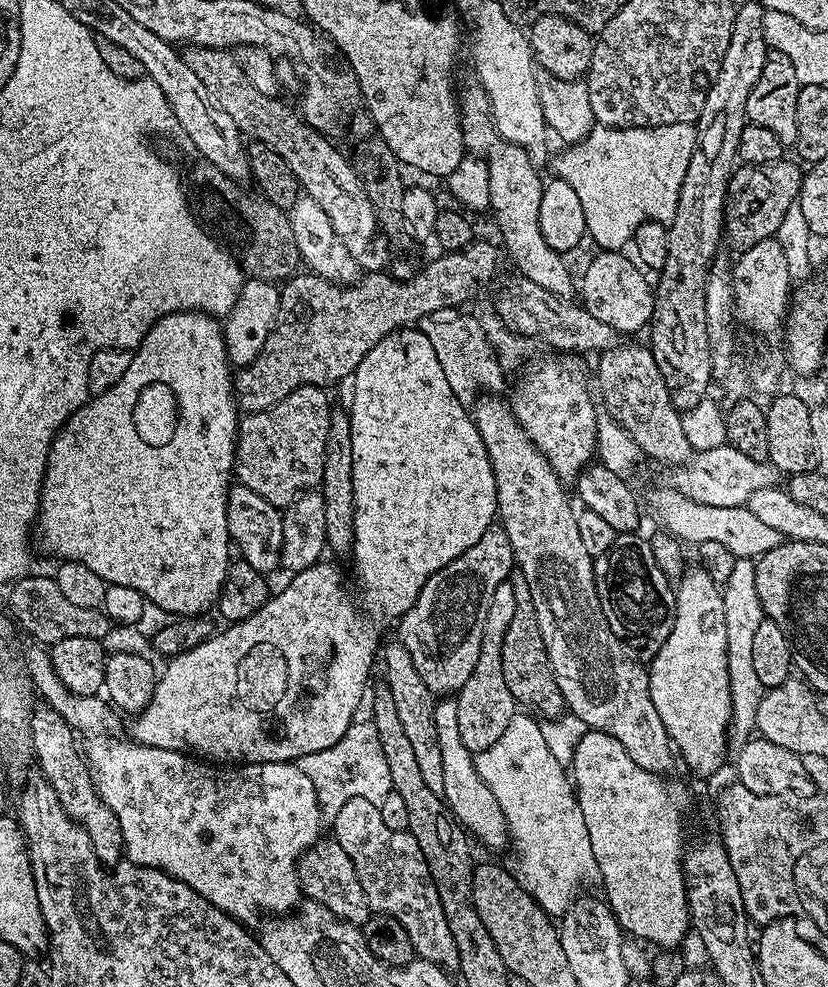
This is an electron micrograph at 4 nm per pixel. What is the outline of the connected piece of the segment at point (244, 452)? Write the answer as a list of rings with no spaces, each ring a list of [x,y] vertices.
[[[301,386],[282,402],[266,410],[241,415],[236,430],[235,479],[244,487],[254,490],[278,509],[289,508],[299,500],[302,493],[315,489],[322,478],[322,458],[326,458],[326,430],[330,430],[332,408],[328,404],[329,393],[314,386]]]

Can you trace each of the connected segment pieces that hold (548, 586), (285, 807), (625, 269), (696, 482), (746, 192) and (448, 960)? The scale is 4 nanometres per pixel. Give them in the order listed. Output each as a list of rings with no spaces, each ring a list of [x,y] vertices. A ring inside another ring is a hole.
[[[492,394],[477,399],[470,415],[478,434],[482,434],[488,461],[494,470],[496,511],[510,538],[515,567],[530,585],[534,610],[538,614],[538,630],[542,630],[542,642],[546,642],[546,654],[550,658],[552,673],[556,675],[558,690],[567,711],[577,715],[588,730],[605,732],[610,734],[610,738],[618,738],[626,754],[630,754],[630,758],[634,758],[634,762],[638,762],[642,770],[668,774],[678,764],[678,756],[673,749],[672,740],[666,734],[666,726],[662,726],[662,718],[658,718],[654,698],[650,698],[648,668],[639,664],[641,661],[633,655],[629,645],[618,639],[614,630],[610,630],[610,622],[606,622],[594,578],[594,558],[586,554],[586,546],[578,531],[576,512],[564,493],[565,481],[561,480],[548,459],[536,449],[534,442],[530,442],[526,430],[522,430],[522,426],[514,418],[511,407],[505,401],[503,404],[496,399],[500,398]]]
[[[93,739],[88,752],[86,748],[86,763],[100,801],[110,806],[114,818],[118,818],[124,839],[123,855],[131,863],[169,872],[239,922],[252,920],[259,912],[288,914],[301,903],[296,864],[300,855],[321,839],[322,817],[314,782],[302,774],[299,763],[216,767],[184,752],[151,748],[137,742],[126,744],[123,740]]]
[[[600,250],[588,264],[584,272],[584,281],[579,281],[578,296],[582,307],[598,322],[606,322],[617,334],[640,332],[649,327],[654,310],[654,288],[643,276],[641,265],[631,256],[623,256],[620,250]],[[641,272],[641,273],[640,273]],[[584,299],[584,300],[583,300]]]
[[[727,442],[714,450],[696,452],[683,465],[682,471],[684,471],[684,485],[682,485],[684,495],[706,506],[747,505],[754,490],[773,487],[778,479],[778,473],[771,464],[750,458],[742,454],[742,450],[732,447]]]
[[[781,158],[769,164],[746,164],[741,163],[728,180],[728,197],[724,203],[724,230],[722,240],[725,245],[733,248],[733,253],[739,254],[750,250],[750,246],[756,245],[763,240],[771,240],[775,237],[782,218],[786,215],[792,204],[800,198],[800,183],[804,177],[799,163],[791,164],[787,158]]]
[[[352,797],[332,818],[333,839],[349,855],[366,894],[369,909],[376,914],[397,918],[410,934],[413,953],[446,970],[459,967],[454,936],[442,912],[441,898],[430,876],[429,867],[410,833],[388,829],[377,804],[364,798]]]

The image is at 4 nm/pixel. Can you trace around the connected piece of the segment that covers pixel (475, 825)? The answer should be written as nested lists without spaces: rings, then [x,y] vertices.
[[[437,699],[434,722],[438,730],[438,746],[442,746],[442,774],[444,775],[442,796],[446,801],[448,811],[477,841],[480,839],[488,848],[498,847],[500,839],[502,841],[505,839],[506,832],[500,826],[488,828],[488,812],[484,809],[486,789],[482,778],[478,778],[474,754],[470,750],[466,750],[465,744],[462,743],[462,733],[458,730],[458,706],[455,699]]]

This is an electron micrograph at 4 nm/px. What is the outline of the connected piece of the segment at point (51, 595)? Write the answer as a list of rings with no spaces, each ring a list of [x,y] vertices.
[[[26,574],[22,579],[15,581],[7,592],[8,608],[12,611],[11,619],[19,627],[21,624],[36,639],[33,641],[37,645],[51,646],[62,638],[94,638],[103,641],[104,635],[110,630],[113,631],[114,625],[106,613],[99,608],[87,608],[69,602],[62,594],[62,590],[58,590],[56,581],[51,575]]]

